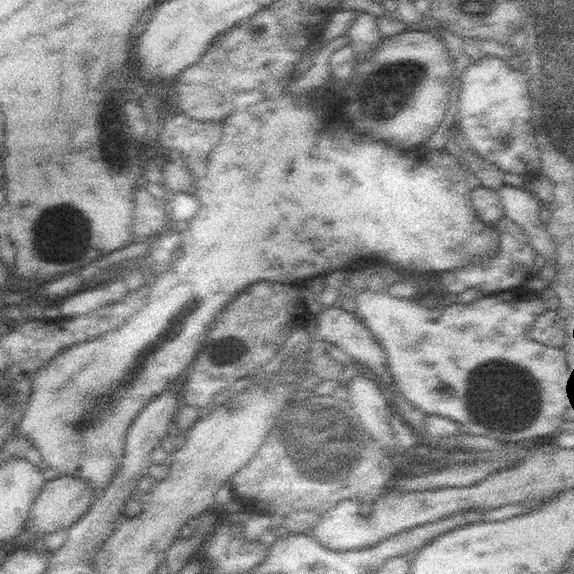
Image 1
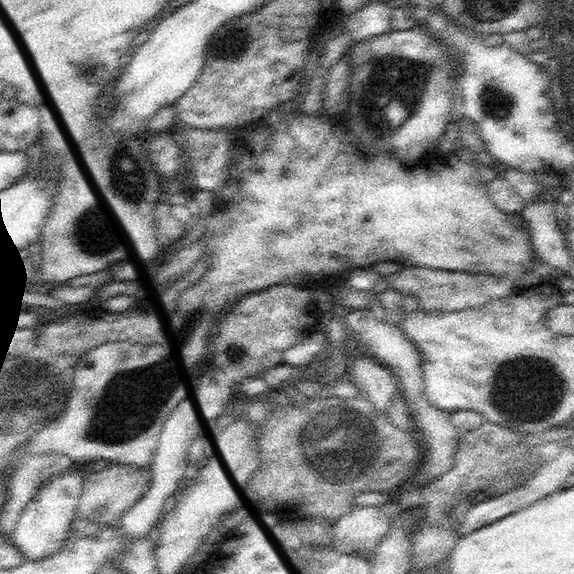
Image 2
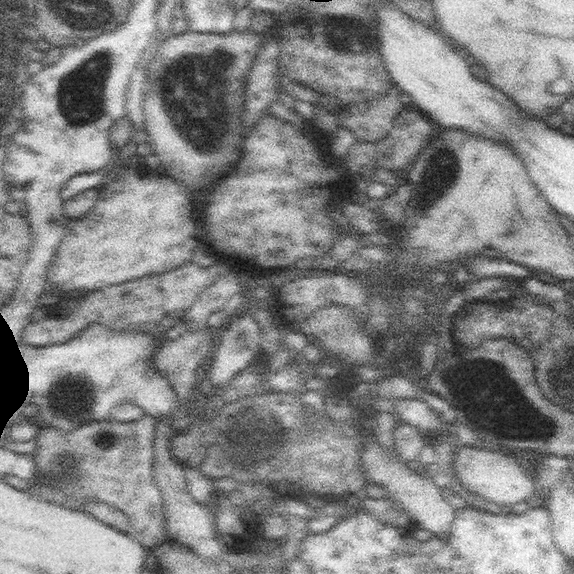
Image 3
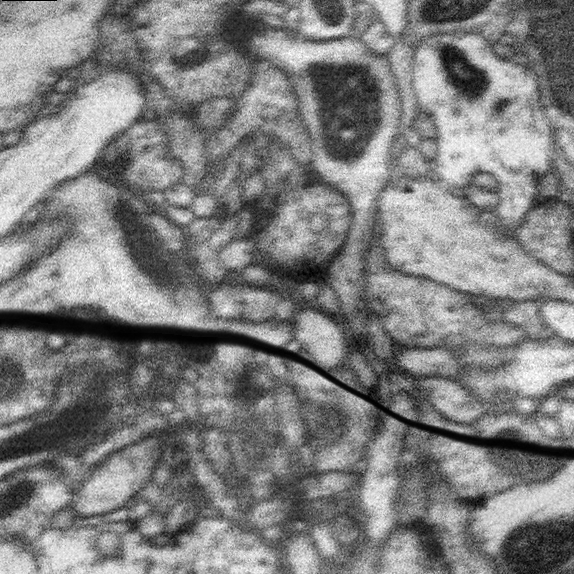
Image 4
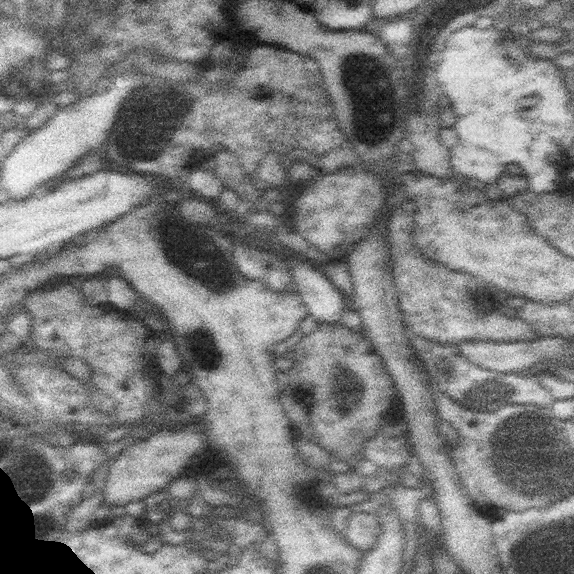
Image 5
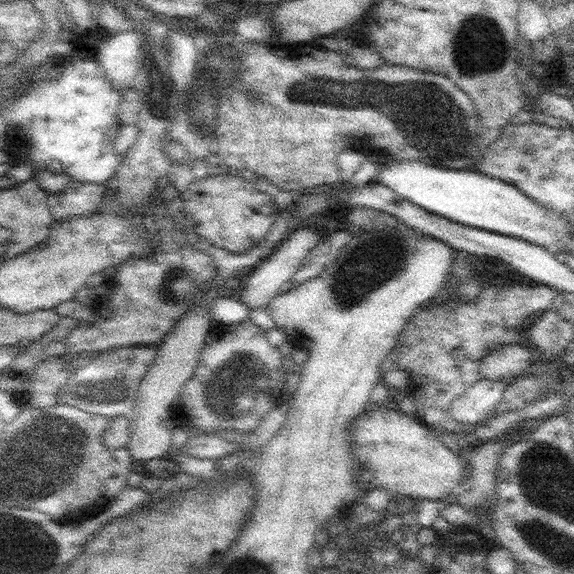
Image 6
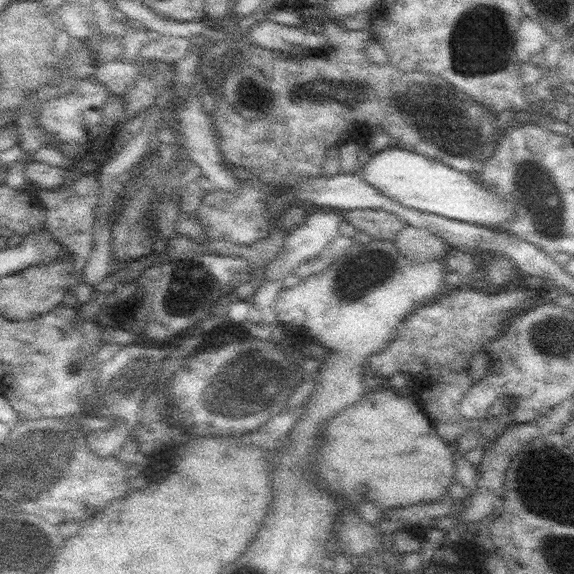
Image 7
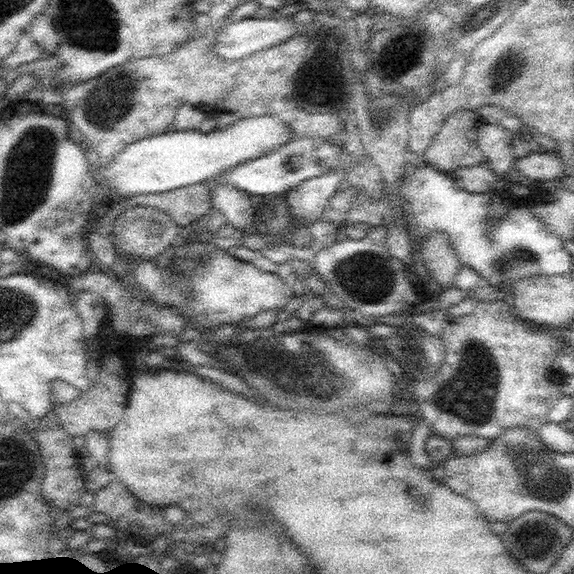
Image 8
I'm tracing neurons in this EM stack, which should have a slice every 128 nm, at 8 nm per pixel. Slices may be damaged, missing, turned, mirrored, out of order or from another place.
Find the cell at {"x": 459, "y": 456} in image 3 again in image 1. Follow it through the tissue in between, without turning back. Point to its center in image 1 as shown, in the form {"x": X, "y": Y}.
{"x": 64, "y": 501}

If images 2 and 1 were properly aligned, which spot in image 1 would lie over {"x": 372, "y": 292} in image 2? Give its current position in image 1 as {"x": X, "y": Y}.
{"x": 356, "y": 292}

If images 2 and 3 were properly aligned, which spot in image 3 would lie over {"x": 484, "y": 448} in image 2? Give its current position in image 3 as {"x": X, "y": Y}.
{"x": 116, "y": 453}

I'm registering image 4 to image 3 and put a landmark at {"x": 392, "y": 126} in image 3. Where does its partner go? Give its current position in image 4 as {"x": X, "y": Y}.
{"x": 161, "y": 149}

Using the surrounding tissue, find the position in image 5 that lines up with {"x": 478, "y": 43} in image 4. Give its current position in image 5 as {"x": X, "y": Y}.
{"x": 506, "y": 35}

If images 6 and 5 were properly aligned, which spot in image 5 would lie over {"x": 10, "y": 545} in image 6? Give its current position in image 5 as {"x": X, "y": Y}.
{"x": 563, "y": 545}

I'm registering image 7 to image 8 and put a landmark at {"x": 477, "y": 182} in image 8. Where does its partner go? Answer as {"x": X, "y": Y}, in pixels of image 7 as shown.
{"x": 88, "y": 187}

